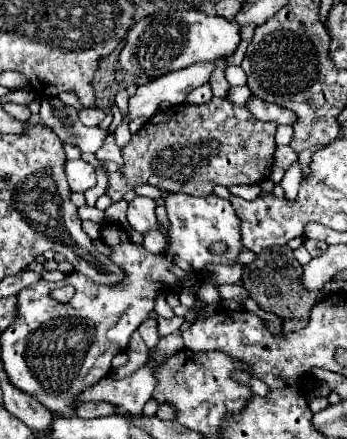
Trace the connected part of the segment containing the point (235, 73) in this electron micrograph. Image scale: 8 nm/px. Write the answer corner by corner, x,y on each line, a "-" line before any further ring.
228,66
226,68
226,80
232,86
242,86
242,84
246,84
246,74
238,66

